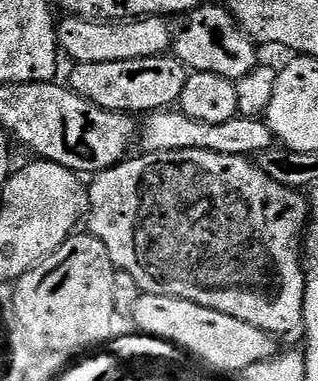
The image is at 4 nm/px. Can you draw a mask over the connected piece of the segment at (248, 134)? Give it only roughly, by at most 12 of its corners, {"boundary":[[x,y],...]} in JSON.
{"boundary":[[170,108],[148,115],[147,154],[202,150],[260,156],[274,149],[268,122],[238,116],[203,124]]}

